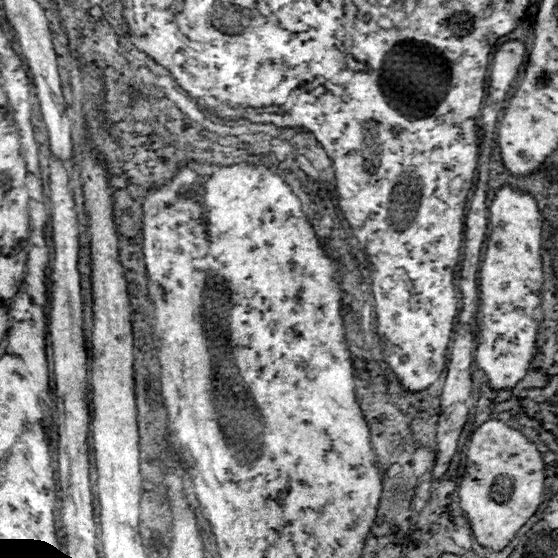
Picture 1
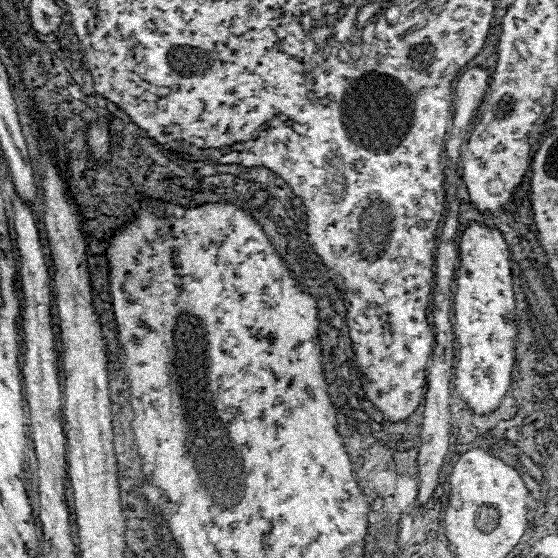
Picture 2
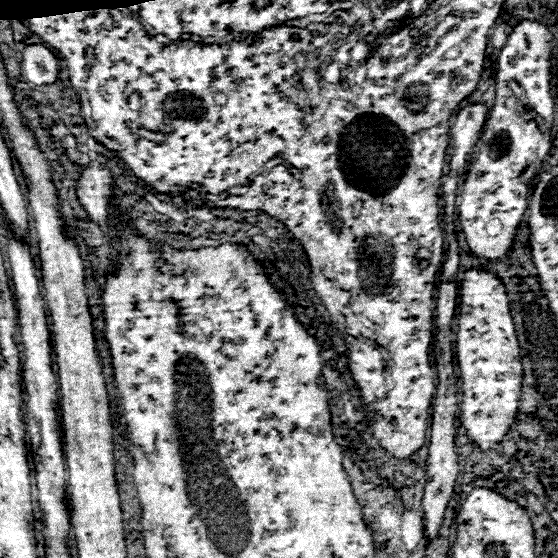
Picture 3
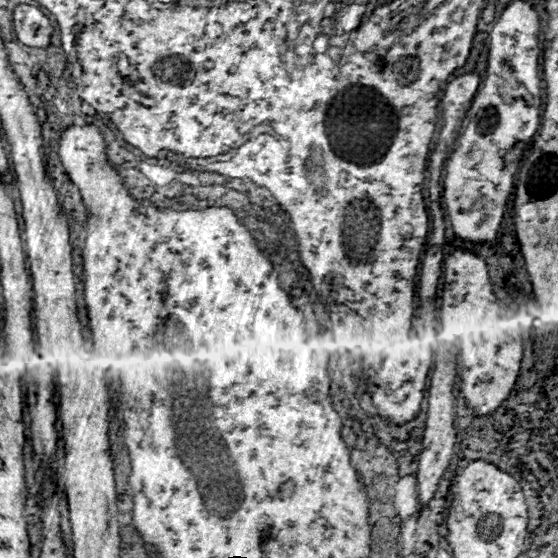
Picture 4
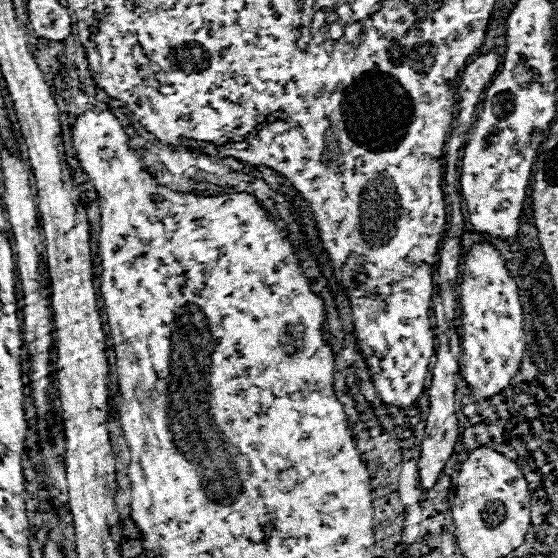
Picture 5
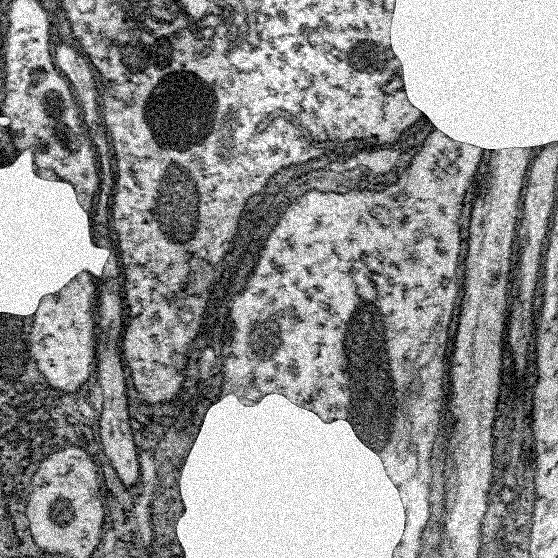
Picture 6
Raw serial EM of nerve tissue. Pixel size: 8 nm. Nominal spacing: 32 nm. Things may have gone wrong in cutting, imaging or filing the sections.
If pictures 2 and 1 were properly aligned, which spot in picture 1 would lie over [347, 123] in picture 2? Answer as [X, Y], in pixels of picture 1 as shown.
[384, 87]

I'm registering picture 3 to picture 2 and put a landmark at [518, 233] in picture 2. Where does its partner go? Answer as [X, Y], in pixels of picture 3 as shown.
[517, 271]

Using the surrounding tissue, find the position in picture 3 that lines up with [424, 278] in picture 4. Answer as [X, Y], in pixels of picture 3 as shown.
[442, 304]

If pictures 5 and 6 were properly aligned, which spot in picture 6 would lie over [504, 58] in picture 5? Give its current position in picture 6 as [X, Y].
[53, 58]

